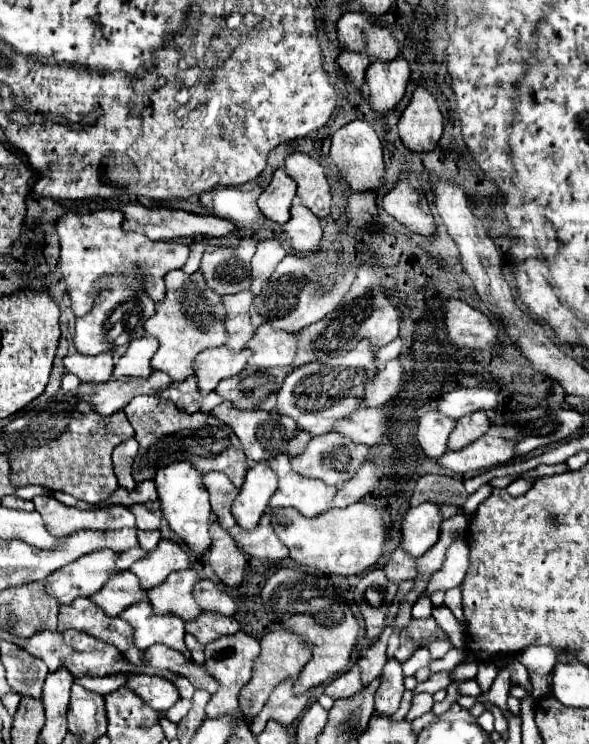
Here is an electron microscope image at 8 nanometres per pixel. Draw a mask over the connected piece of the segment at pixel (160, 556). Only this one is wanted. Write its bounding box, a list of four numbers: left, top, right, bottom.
[130,539,192,589]

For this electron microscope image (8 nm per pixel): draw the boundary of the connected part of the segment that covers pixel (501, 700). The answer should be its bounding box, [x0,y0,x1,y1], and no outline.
[482,667,512,721]

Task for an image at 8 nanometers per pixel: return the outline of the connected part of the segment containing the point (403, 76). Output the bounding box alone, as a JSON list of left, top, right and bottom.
[366,55,410,113]

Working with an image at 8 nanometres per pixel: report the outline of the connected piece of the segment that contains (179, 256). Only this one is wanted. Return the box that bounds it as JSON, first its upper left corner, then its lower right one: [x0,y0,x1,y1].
[56,209,190,317]

